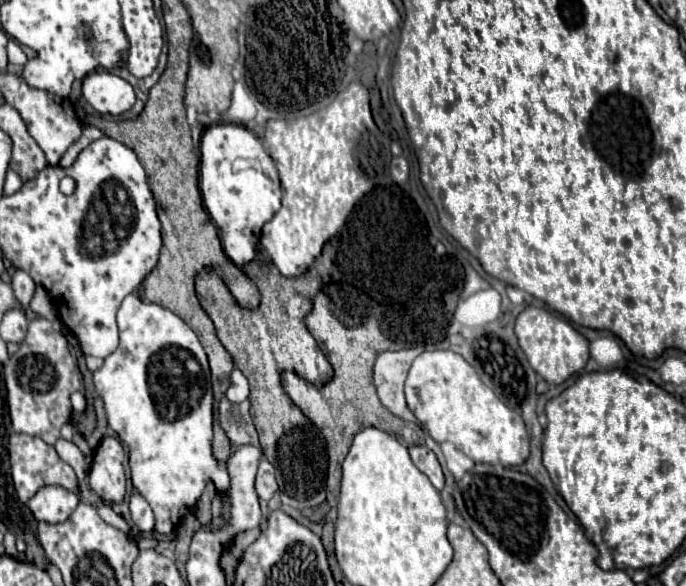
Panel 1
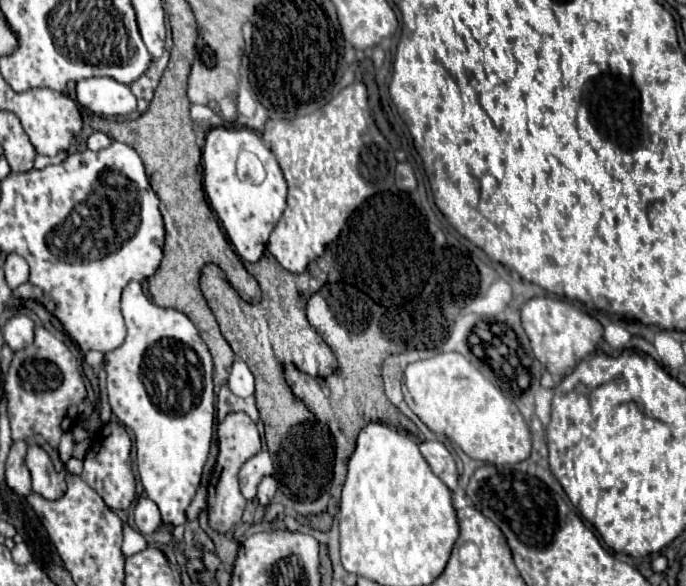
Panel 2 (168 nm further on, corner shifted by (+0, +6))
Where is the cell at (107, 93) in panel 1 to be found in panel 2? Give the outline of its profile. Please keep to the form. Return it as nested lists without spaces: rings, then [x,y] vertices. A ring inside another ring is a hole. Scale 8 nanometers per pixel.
[[[91,77],[77,83],[77,101],[95,115],[117,117],[135,111],[137,101],[131,89],[111,77]]]

